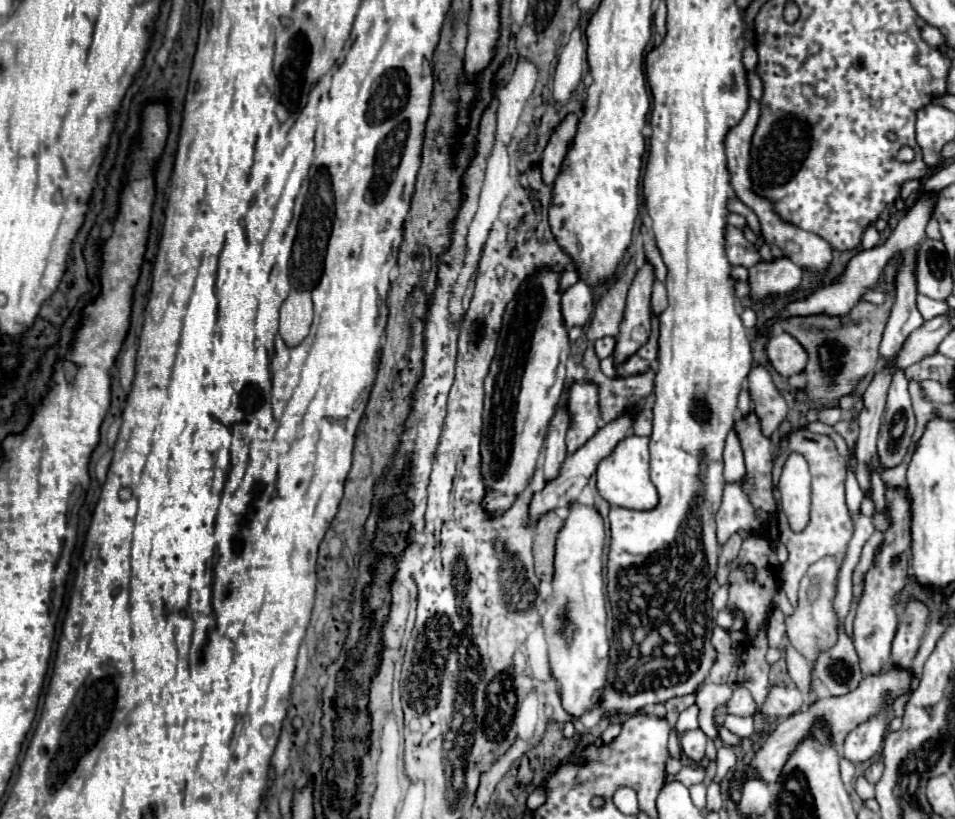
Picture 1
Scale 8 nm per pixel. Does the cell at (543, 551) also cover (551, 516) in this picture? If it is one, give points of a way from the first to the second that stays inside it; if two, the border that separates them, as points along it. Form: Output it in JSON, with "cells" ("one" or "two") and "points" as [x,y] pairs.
{"cells":"one","points":[[545,534]]}

